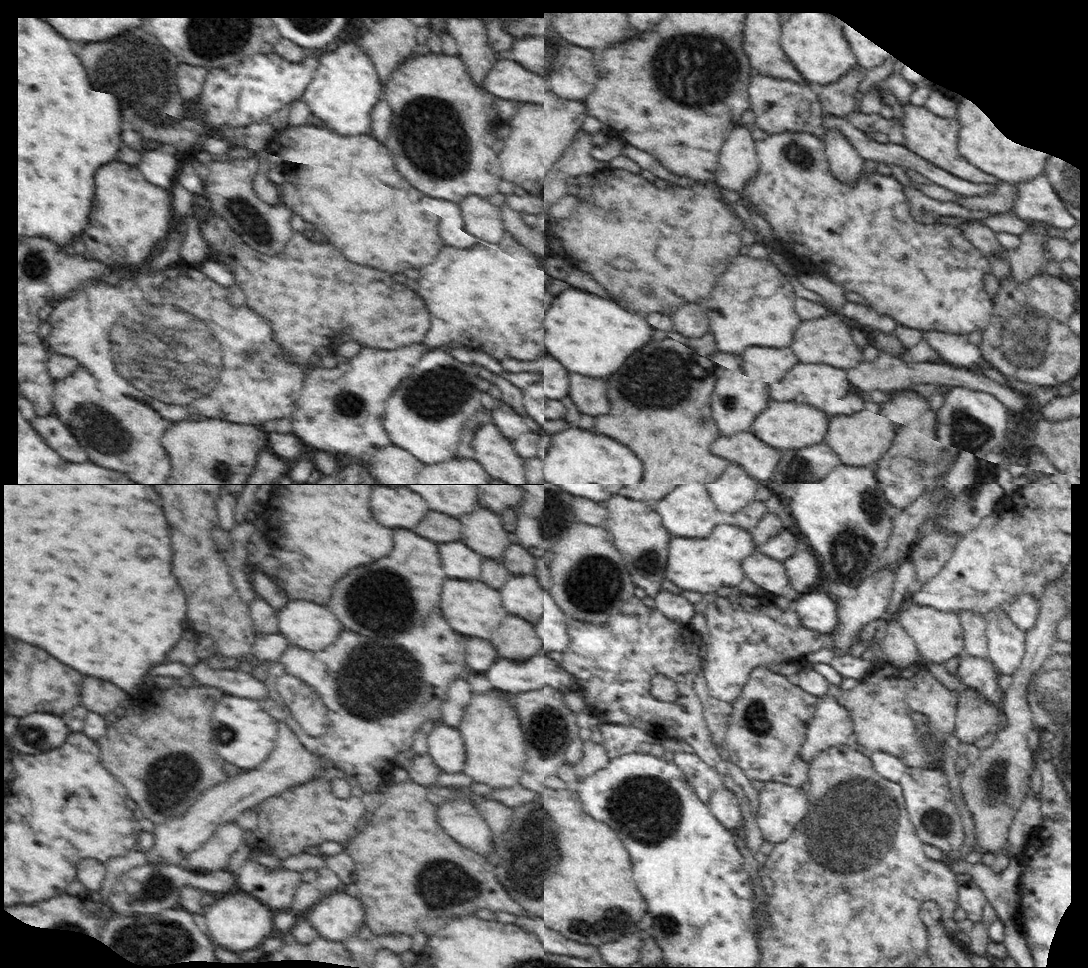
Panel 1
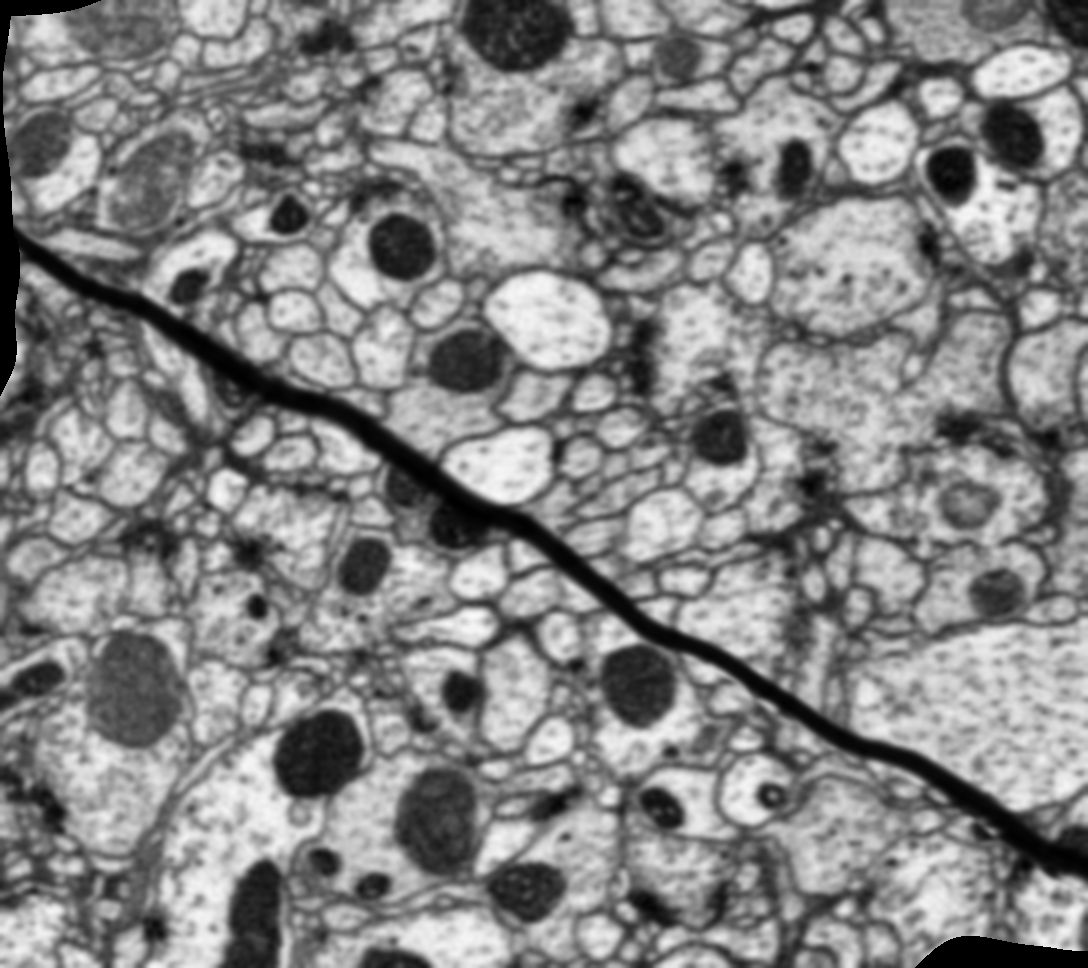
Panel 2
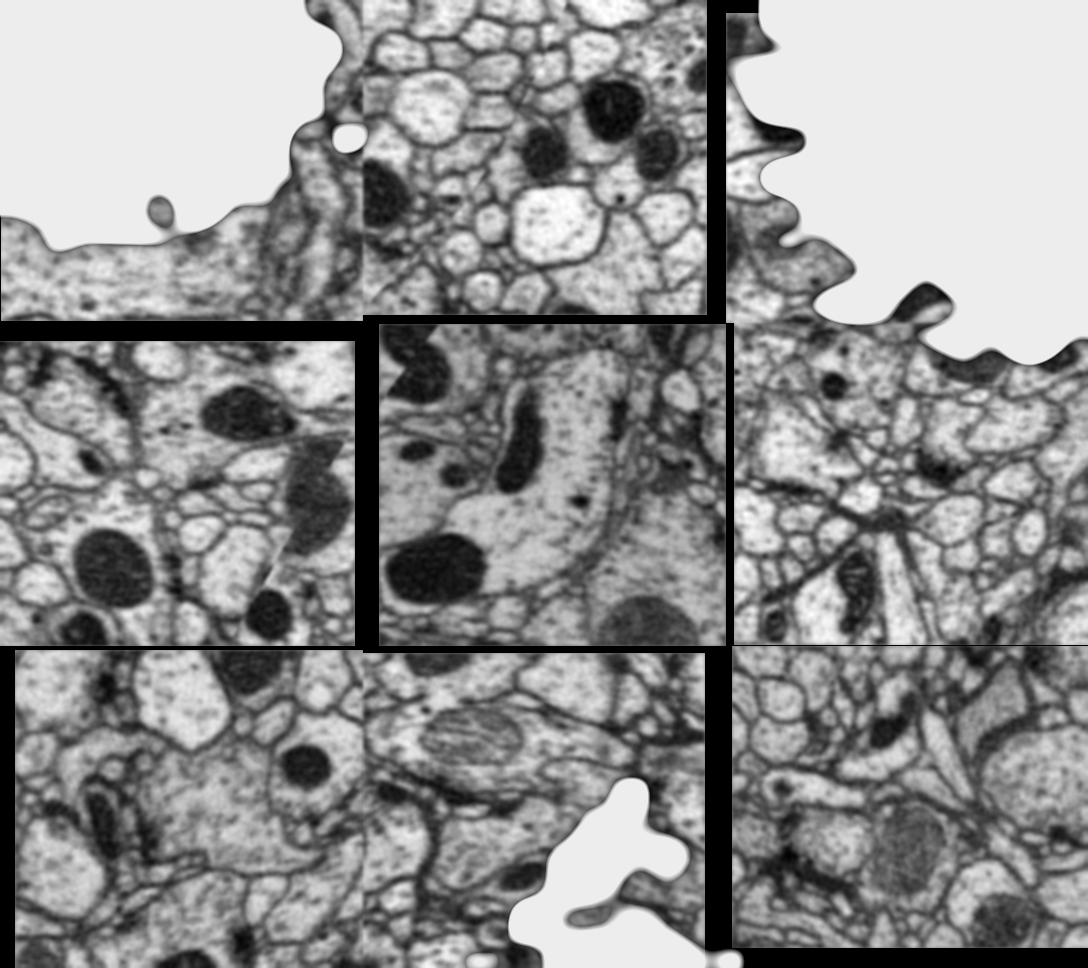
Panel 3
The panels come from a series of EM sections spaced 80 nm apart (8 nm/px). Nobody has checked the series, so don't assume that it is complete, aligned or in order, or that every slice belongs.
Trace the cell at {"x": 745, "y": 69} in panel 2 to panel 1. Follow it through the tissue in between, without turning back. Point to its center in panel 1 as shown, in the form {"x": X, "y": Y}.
{"x": 470, "y": 35}

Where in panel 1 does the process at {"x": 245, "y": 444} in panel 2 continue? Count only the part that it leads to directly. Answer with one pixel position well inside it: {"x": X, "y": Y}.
{"x": 801, "y": 570}

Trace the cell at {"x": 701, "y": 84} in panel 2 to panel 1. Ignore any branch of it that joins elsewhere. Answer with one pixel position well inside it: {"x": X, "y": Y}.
{"x": 505, "y": 80}

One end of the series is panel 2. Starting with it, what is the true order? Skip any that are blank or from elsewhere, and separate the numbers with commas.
2, 3, 1

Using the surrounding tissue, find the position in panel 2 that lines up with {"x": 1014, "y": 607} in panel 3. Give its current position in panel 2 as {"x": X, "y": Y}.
{"x": 54, "y": 378}

